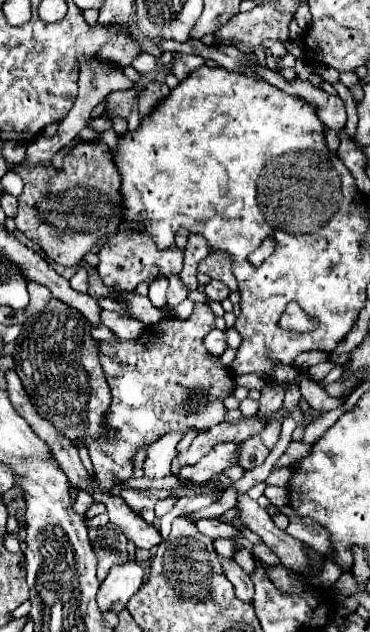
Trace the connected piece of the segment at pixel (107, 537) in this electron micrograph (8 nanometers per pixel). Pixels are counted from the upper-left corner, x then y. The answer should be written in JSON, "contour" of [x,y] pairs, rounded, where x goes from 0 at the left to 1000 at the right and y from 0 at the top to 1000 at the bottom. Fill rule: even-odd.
{"contour":[[[281,831],[265,837],[243,837],[243,856],[254,875],[265,878],[265,919],[286,916],[286,907],[308,894],[335,894],[351,888],[346,881],[346,853],[314,831]]]}

